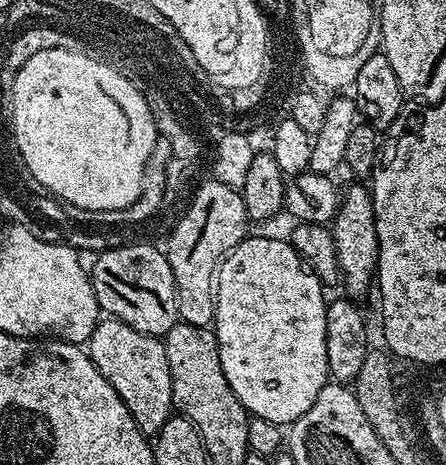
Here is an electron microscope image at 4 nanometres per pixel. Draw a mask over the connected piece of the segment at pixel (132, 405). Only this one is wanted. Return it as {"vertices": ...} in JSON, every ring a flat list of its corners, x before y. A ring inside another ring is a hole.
{"vertices":[[104,318,90,334,86,351,94,366,98,366,102,378,114,386,126,410,130,410,130,418,134,418,145,436,155,437,174,414,170,362,166,362,163,339,142,334,142,330,134,330,134,326,126,326,126,322,121,320]]}

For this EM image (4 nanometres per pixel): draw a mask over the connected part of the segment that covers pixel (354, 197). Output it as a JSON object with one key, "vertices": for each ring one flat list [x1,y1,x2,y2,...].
{"vertices":[[352,182,343,193,340,208,336,211,336,218,330,225,330,231,334,238,334,246,338,250,338,266,340,267,340,279,342,288,352,298,359,298,368,292,368,287,373,287,376,274,376,263,380,247,378,246,378,234,376,233,376,219,374,218,374,206,372,205,372,193,363,183]]}

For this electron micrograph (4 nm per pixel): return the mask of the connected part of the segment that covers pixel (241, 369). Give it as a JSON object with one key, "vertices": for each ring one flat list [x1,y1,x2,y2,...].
{"vertices":[[257,234,249,235,233,248,223,260,220,261,220,267,216,273,216,319,214,321,214,331,216,340,220,343,220,357,222,358,222,374,226,374,226,382,230,390,242,402,242,406,252,416,266,418,270,422,281,426,291,425,310,406,314,406,314,398,318,398,318,390,322,390,324,384,329,383,330,375,326,358,326,316,328,305,326,303,325,285,320,283,311,268,304,262,299,252,292,247,289,241,275,241,271,238,264,238]]}

